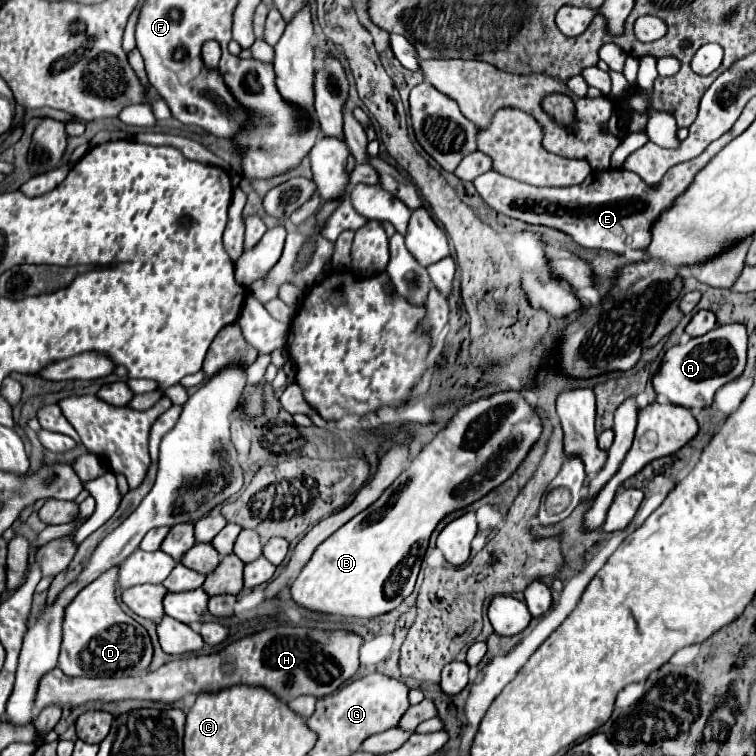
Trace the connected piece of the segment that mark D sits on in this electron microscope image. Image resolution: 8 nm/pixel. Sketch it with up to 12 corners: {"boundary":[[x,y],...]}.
{"boundary":[[118,566],[66,606],[66,676],[144,674],[152,642],[116,600]]}

